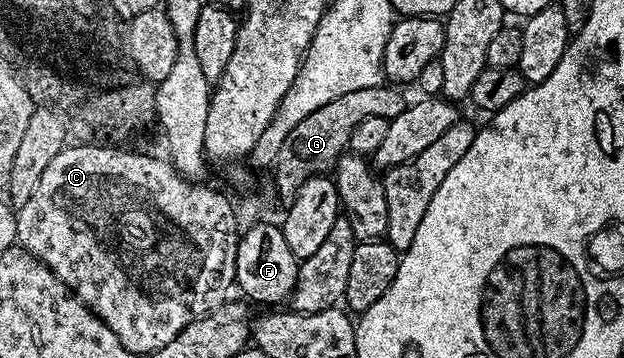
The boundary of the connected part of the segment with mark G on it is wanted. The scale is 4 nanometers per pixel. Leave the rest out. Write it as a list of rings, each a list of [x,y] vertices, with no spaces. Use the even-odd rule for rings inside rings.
[[[383,83],[340,95],[307,115],[288,133],[272,166],[274,185],[283,210],[290,209],[295,202],[296,191],[304,182],[333,172],[339,158],[349,148],[351,133],[356,129],[357,124],[368,118],[390,120],[406,109],[407,98],[404,99],[396,89],[399,88]]]

